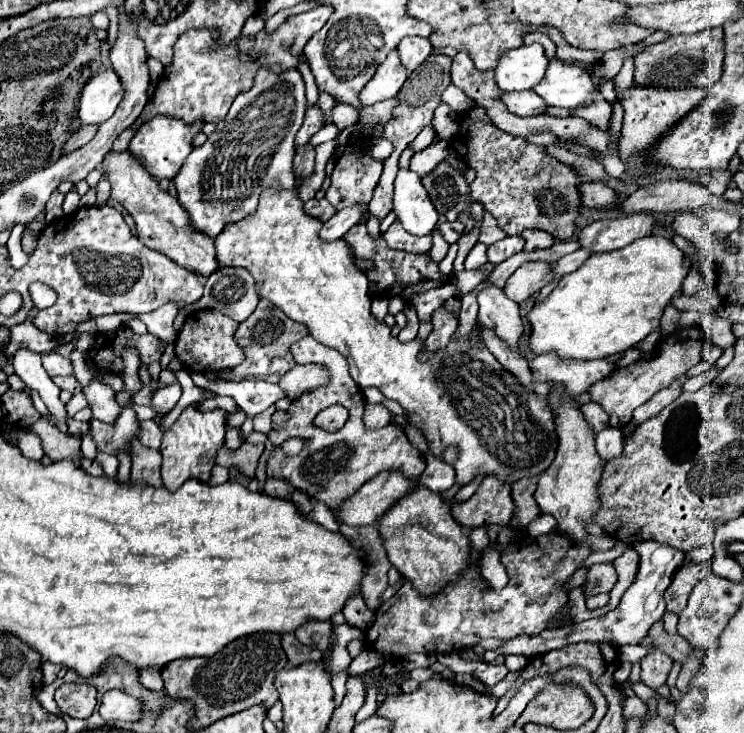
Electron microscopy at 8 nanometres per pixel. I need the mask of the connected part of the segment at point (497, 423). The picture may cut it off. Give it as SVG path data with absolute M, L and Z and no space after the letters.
M294 188L294 190L264 190L264 194L262 194L262 198L260 198L260 204L258 204L258 210L256 210L256 214L252 214L252 218L244 218L244 220L240 220L240 222L236 222L236 224L232 224L232 226L226 226L224 232L218 234L218 238L216 238L216 252L218 252L218 258L220 258L220 264L222 264L222 266L240 266L240 268L246 268L246 270L254 276L254 280L258 282L258 294L260 294L262 298L270 300L274 306L278 306L290 320L304 324L304 326L308 328L308 334L310 334L314 340L318 340L320 344L324 344L324 346L328 346L328 348L338 350L338 352L348 360L350 376L354 378L354 382L356 382L360 388L374 386L374 388L378 388L388 400L398 402L398 404L406 410L410 424L416 426L416 428L424 434L426 442L430 444L430 452L432 452L436 458L442 458L442 452L444 452L446 448L450 448L450 446L458 448L458 458L456 458L456 462L452 464L452 466L456 468L456 484L458 484L458 486L470 484L478 474L482 474L482 476L492 476L492 474L494 474L494 476L498 476L498 478L500 478L502 482L506 482L506 484L514 484L514 482L518 482L520 478L532 476L532 472L534 472L534 476L542 474L542 472L552 464L552 460L556 458L556 448L558 448L558 434L556 434L556 424L554 424L554 418L556 418L556 416L554 416L554 412L552 412L548 400L540 400L534 392L528 392L528 390L514 378L514 374L510 374L486 348L470 346L472 330L478 326L478 320L476 320L476 316L478 316L476 294L478 294L480 288L484 288L488 282L482 282L472 294L462 296L460 322L458 322L456 332L454 332L452 338L450 338L450 344L448 344L444 350L438 350L436 354L432 354L428 362L420 362L420 360L418 360L418 354L422 352L424 342L418 340L418 338L414 338L414 340L410 340L408 344L402 344L396 336L392 336L390 326L386 326L384 322L378 322L378 320L372 316L372 312L370 312L370 302L372 302L372 298L368 296L368 284L370 284L370 282L368 282L366 274L364 274L360 268L356 268L356 266L352 264L352 258L350 258L352 250L350 250L350 246L348 246L344 240L340 240L340 242L320 242L320 238L318 238L320 226L322 226L320 220L316 220L316 218L304 214L304 210L302 210L302 200L298 198L298 190L296 190L296 188Z

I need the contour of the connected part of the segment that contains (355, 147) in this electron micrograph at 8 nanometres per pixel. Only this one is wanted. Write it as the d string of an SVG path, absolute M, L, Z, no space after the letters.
M370 140L352 144L350 154L342 154L336 160L332 172L332 184L326 190L328 202L336 208L348 208L356 204L368 204L382 174L382 160L372 158Z

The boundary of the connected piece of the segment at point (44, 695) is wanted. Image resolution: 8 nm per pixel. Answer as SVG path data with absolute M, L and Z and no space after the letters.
M58 678L58 680L54 680L50 686L44 686L44 688L40 690L40 694L38 694L38 702L40 702L40 706L42 706L42 708L46 708L48 712L60 714L60 710L58 710L58 706L56 706L56 702L54 702L54 690L56 690L62 682L64 682L64 680L62 680L62 678Z

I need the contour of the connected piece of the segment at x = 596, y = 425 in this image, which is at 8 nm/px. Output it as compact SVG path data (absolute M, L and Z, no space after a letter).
M594 402L584 404L582 414L584 414L584 420L590 424L590 428L594 430L594 434L608 428L608 414L598 404L594 404Z

